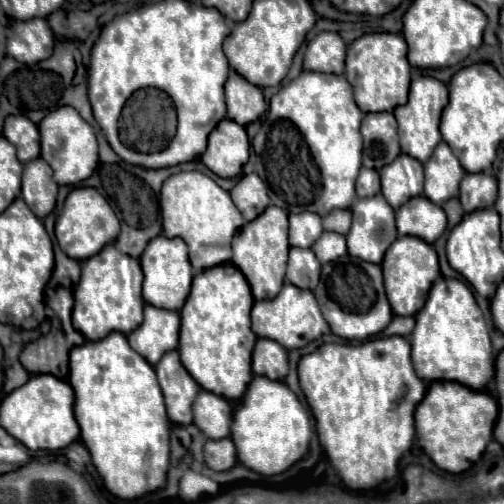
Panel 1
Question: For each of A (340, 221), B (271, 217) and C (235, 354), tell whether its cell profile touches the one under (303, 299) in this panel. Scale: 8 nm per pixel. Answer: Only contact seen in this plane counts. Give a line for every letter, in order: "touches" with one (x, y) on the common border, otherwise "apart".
A: apart
B: touches (271, 298)
C: touches (250, 322)

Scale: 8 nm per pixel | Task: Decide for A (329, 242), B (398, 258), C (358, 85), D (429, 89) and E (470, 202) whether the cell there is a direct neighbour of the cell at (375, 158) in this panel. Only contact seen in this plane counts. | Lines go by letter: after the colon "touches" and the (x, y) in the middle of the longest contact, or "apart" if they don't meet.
A: apart
B: apart
C: touches (378, 111)
D: touches (397, 131)
E: apart

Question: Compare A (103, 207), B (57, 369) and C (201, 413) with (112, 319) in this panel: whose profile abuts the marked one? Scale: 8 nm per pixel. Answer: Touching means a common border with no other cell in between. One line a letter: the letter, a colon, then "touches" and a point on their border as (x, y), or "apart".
A: touches (97, 252)
B: touches (78, 331)
C: apart

